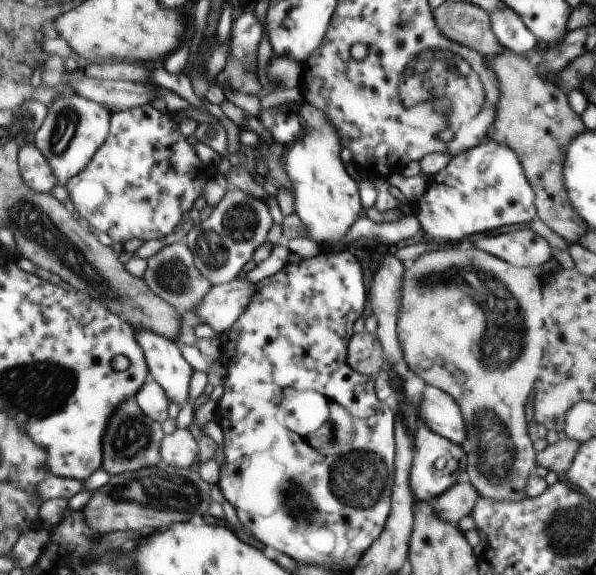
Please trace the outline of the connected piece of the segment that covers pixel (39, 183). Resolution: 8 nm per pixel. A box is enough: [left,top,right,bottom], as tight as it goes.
[19,141,59,192]

